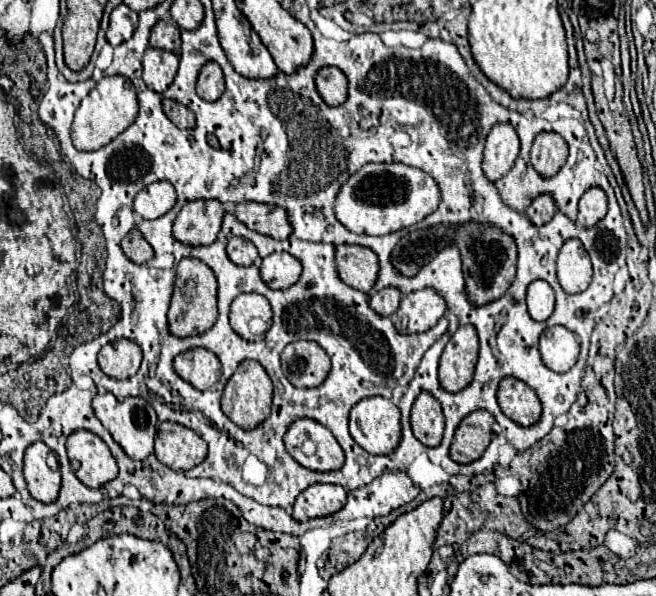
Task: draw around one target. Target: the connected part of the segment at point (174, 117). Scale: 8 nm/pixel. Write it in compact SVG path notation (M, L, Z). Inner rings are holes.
M165 98L163 100L163 110L167 114L167 118L177 126L177 128L193 128L195 126L195 114L183 106L181 102L177 100L171 100L171 98Z

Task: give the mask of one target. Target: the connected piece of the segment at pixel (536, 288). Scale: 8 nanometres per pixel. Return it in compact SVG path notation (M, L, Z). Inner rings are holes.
M535 280L533 284L529 284L527 288L527 308L533 320L537 322L545 322L555 308L555 294L551 290L551 286L543 280Z

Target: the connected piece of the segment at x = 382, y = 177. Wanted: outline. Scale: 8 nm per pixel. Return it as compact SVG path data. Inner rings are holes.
M365 164L359 172L351 174L349 180L341 186L337 198L335 198L335 218L351 232L355 234L371 234L371 236L385 236L391 232L397 232L401 228L409 228L417 222L421 222L427 214L431 214L439 206L441 194L435 184L435 180L425 174L419 168L407 166L407 164Z

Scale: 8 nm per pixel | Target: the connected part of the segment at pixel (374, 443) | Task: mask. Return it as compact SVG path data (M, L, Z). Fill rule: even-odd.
M371 396L357 402L351 410L349 430L353 440L373 456L387 456L395 452L401 442L401 414L399 408L383 398Z

